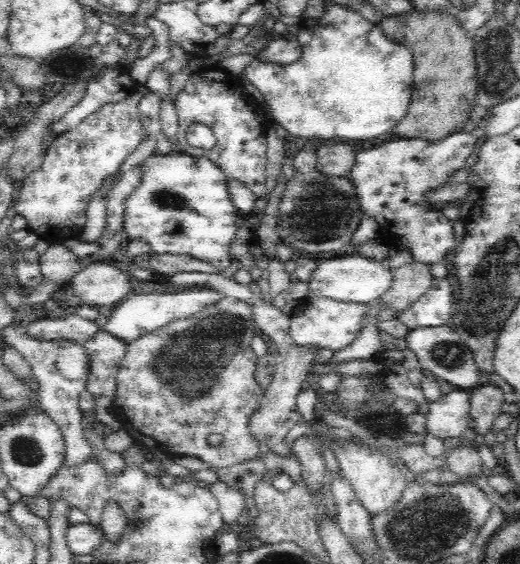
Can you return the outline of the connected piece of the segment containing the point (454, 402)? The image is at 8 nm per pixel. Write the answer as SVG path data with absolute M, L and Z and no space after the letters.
M457 389L430 402L426 420L430 434L443 440L462 436L470 419L470 401L470 391Z

